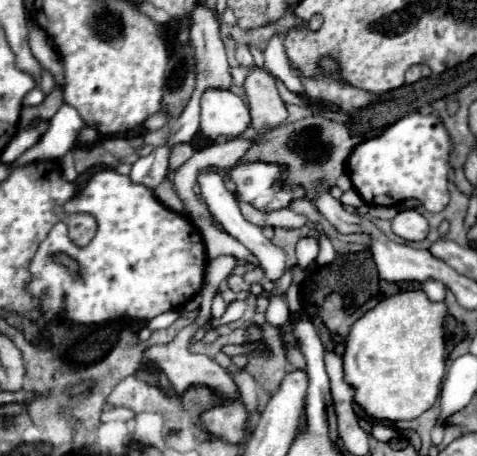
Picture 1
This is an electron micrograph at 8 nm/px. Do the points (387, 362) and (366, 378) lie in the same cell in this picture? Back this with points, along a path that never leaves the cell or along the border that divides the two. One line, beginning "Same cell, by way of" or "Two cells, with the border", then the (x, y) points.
Same cell, by way of (377, 371)

